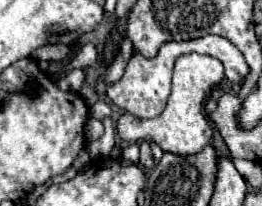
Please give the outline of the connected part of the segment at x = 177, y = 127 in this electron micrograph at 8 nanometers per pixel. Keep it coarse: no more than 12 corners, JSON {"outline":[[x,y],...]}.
{"outline":[[176,59],[172,93],[154,119],[124,113],[120,139],[176,155],[212,139],[204,99],[222,81],[218,59]]}

